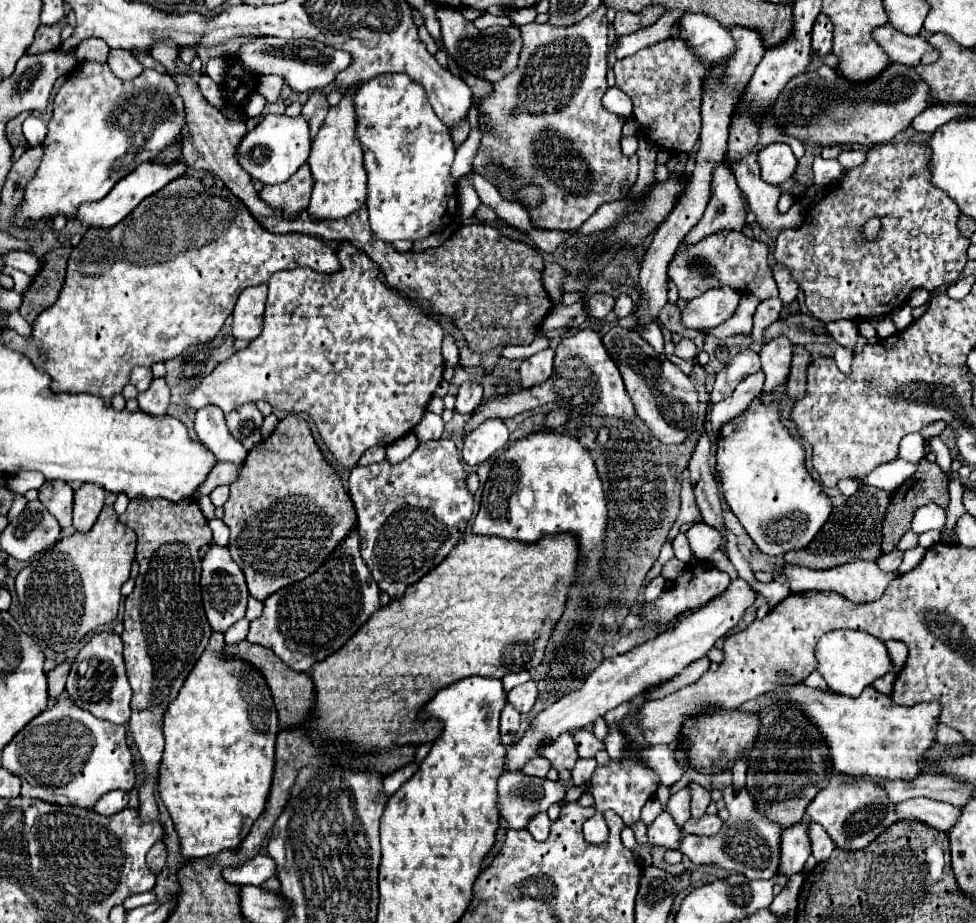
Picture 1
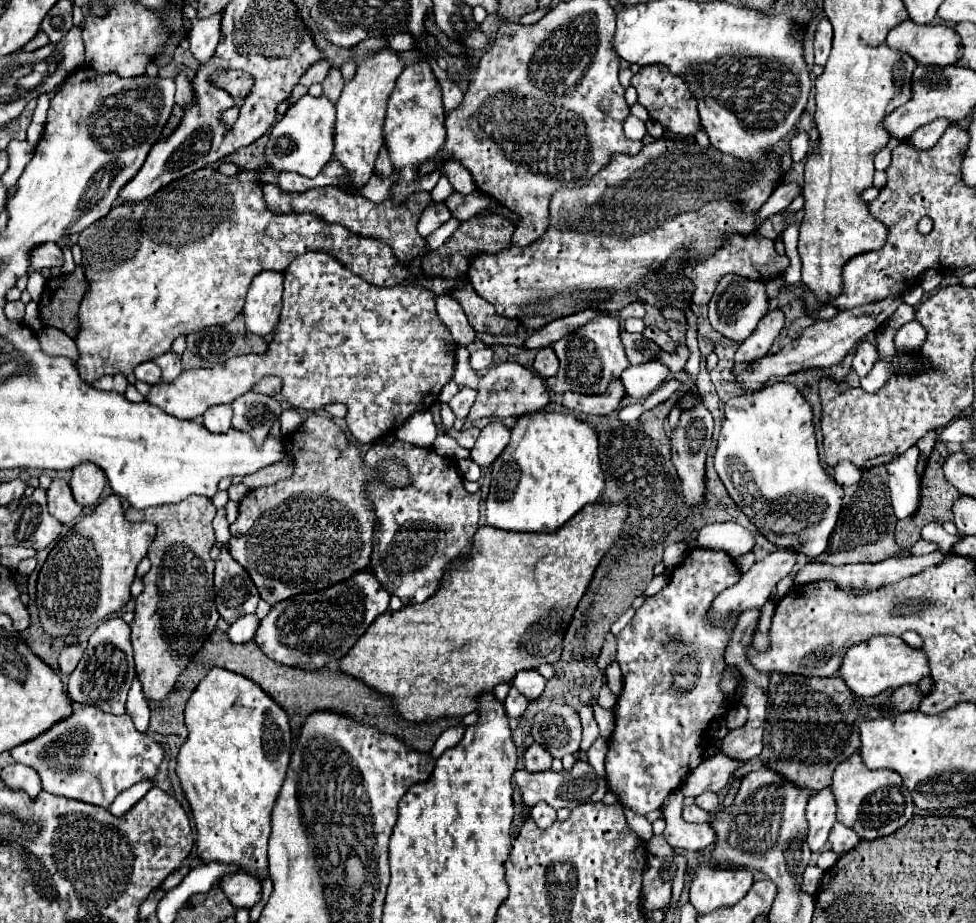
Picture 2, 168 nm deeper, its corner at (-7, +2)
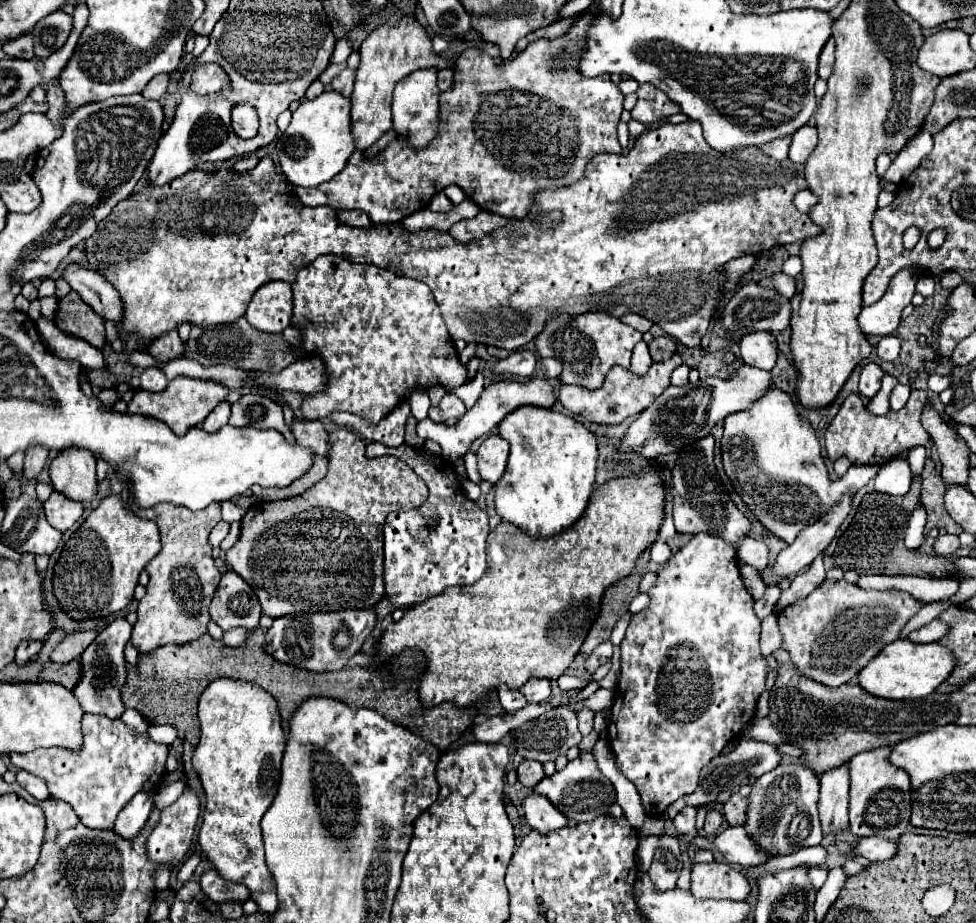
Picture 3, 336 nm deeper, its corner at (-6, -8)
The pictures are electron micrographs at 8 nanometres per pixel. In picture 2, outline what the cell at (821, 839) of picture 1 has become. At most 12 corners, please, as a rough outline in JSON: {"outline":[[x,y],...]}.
{"outline":[[835,823],[829,833],[837,855],[853,849],[861,839],[855,831]]}

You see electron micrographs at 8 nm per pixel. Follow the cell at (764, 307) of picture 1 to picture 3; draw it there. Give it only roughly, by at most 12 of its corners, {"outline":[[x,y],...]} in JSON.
{"outline":[[772,333],[740,339],[746,365],[770,371],[776,365]]}

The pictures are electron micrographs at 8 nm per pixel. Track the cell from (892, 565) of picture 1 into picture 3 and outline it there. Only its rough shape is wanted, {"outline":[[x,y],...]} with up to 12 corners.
{"outline":[[940,533],[934,553],[950,557],[960,547],[958,535]]}

